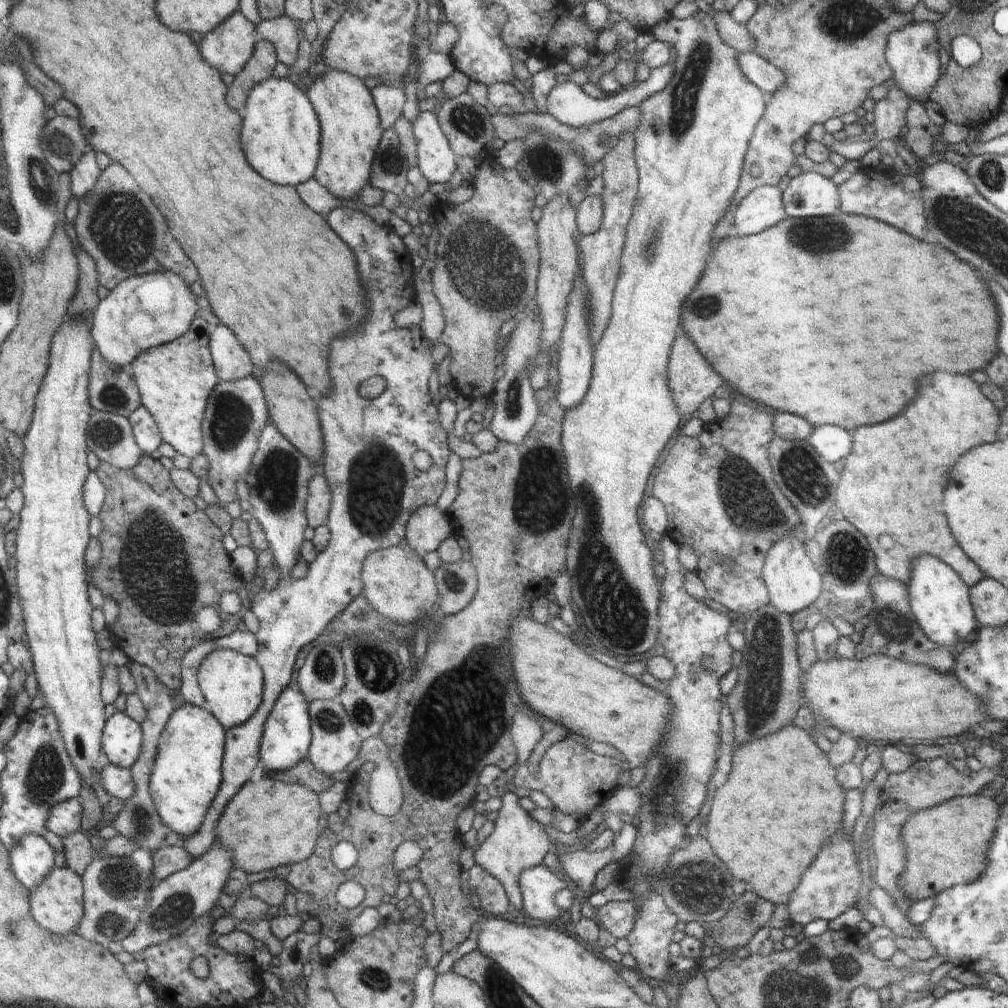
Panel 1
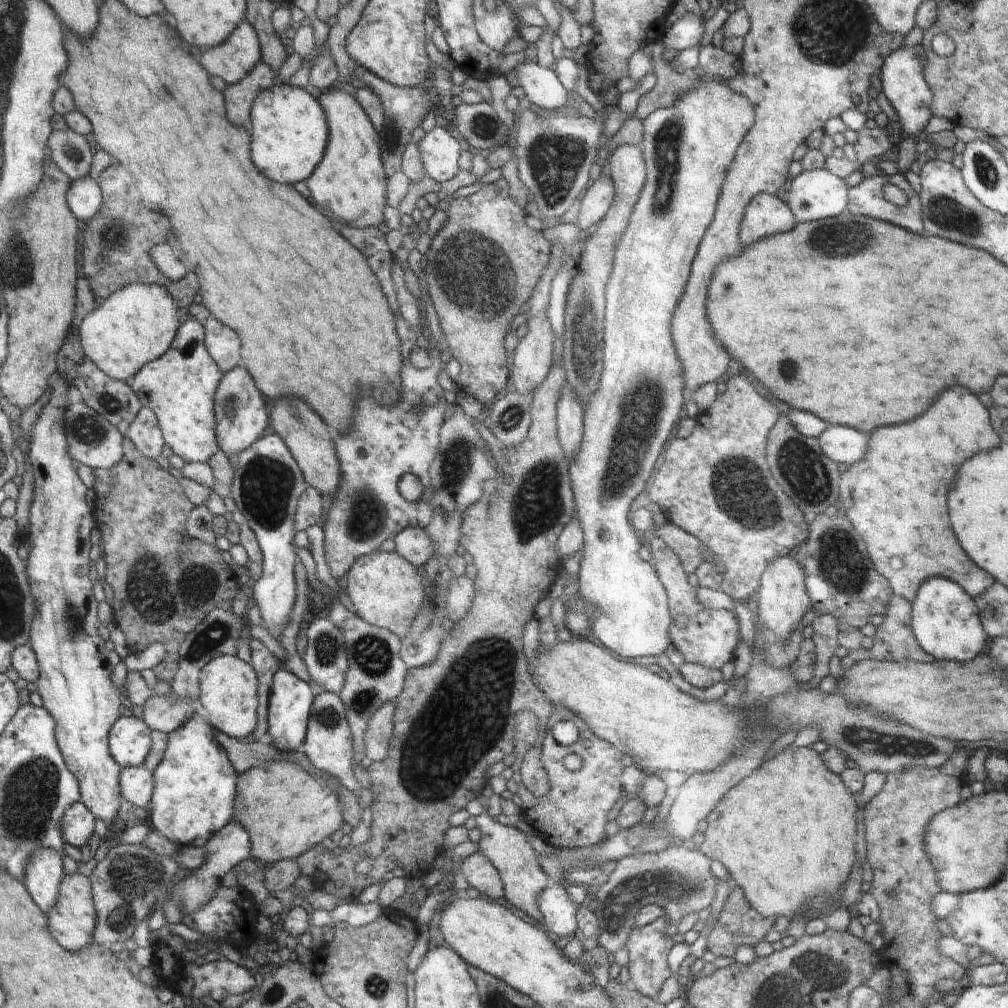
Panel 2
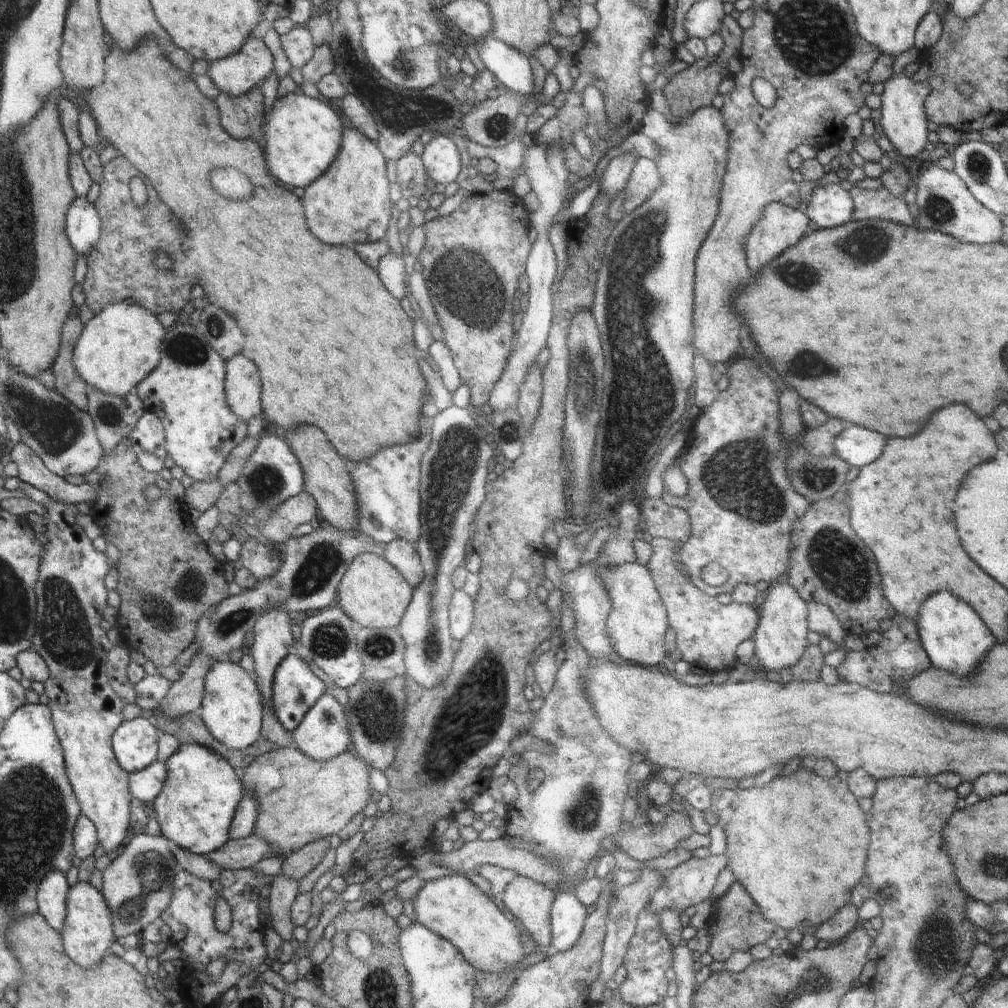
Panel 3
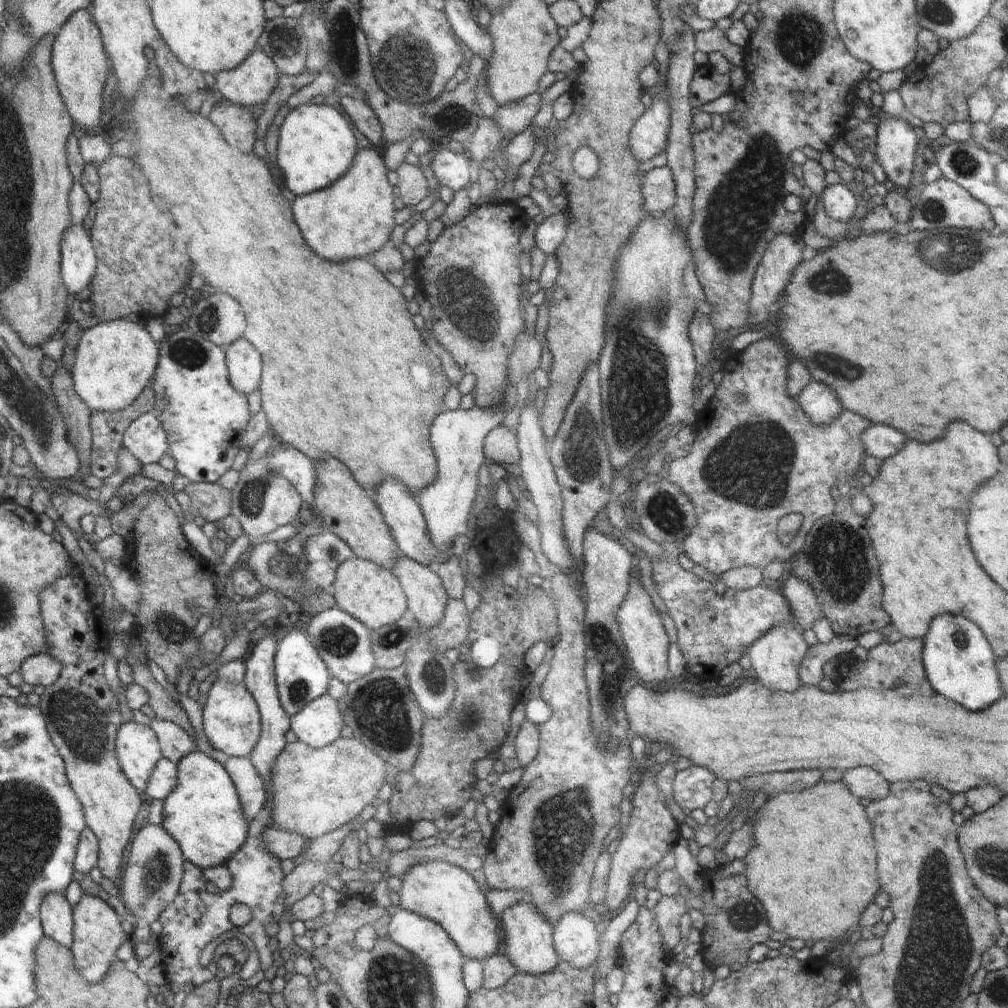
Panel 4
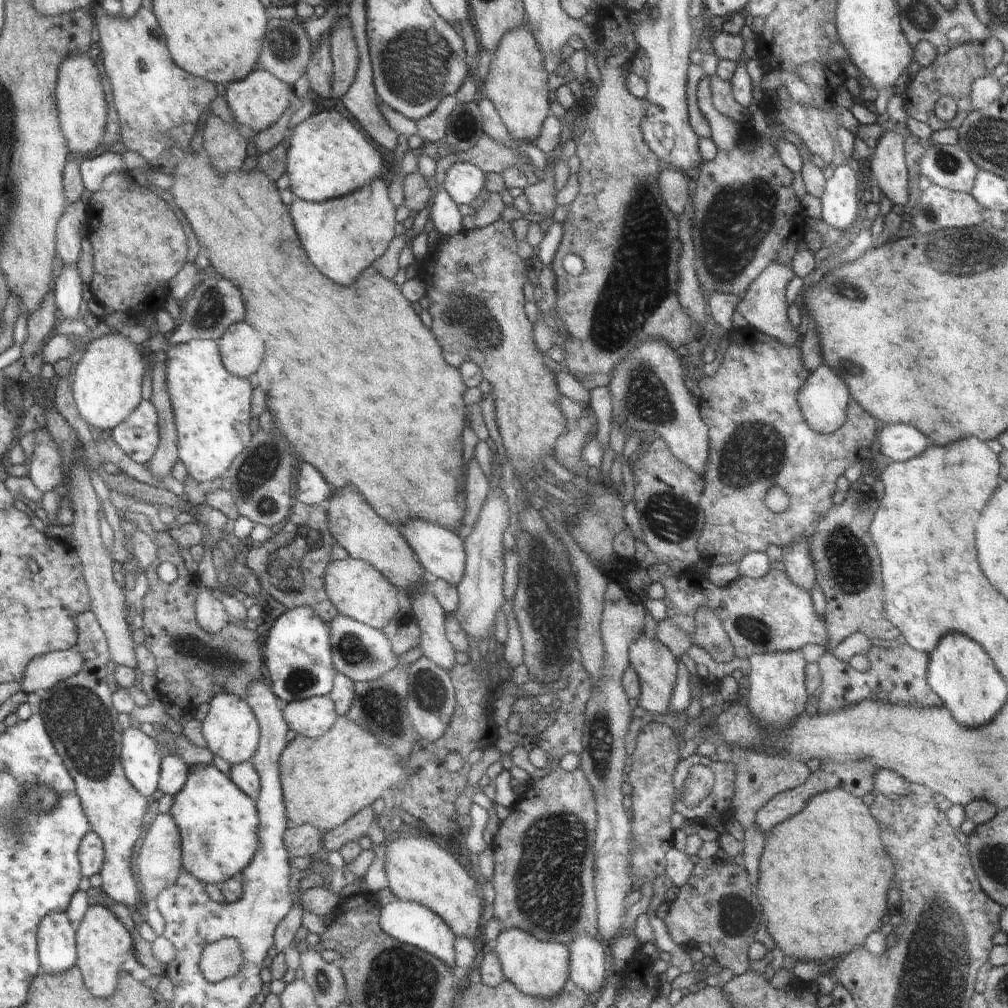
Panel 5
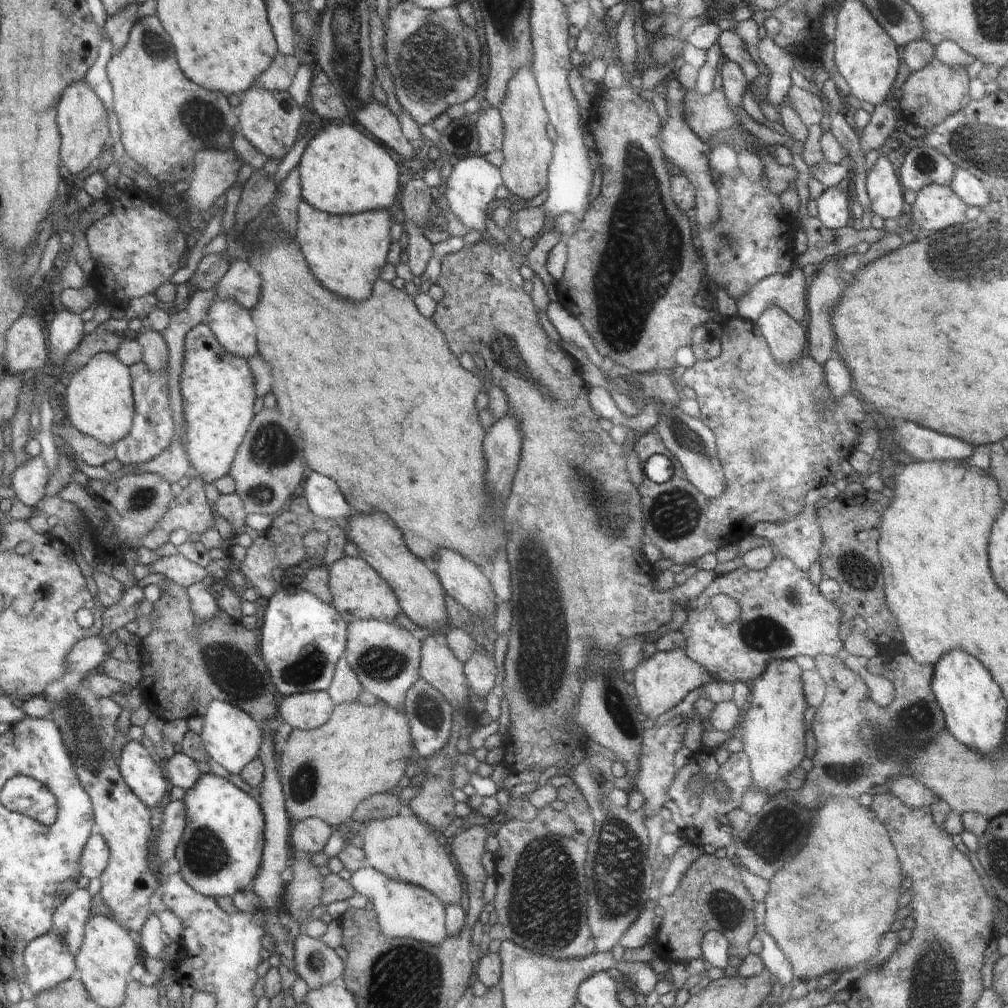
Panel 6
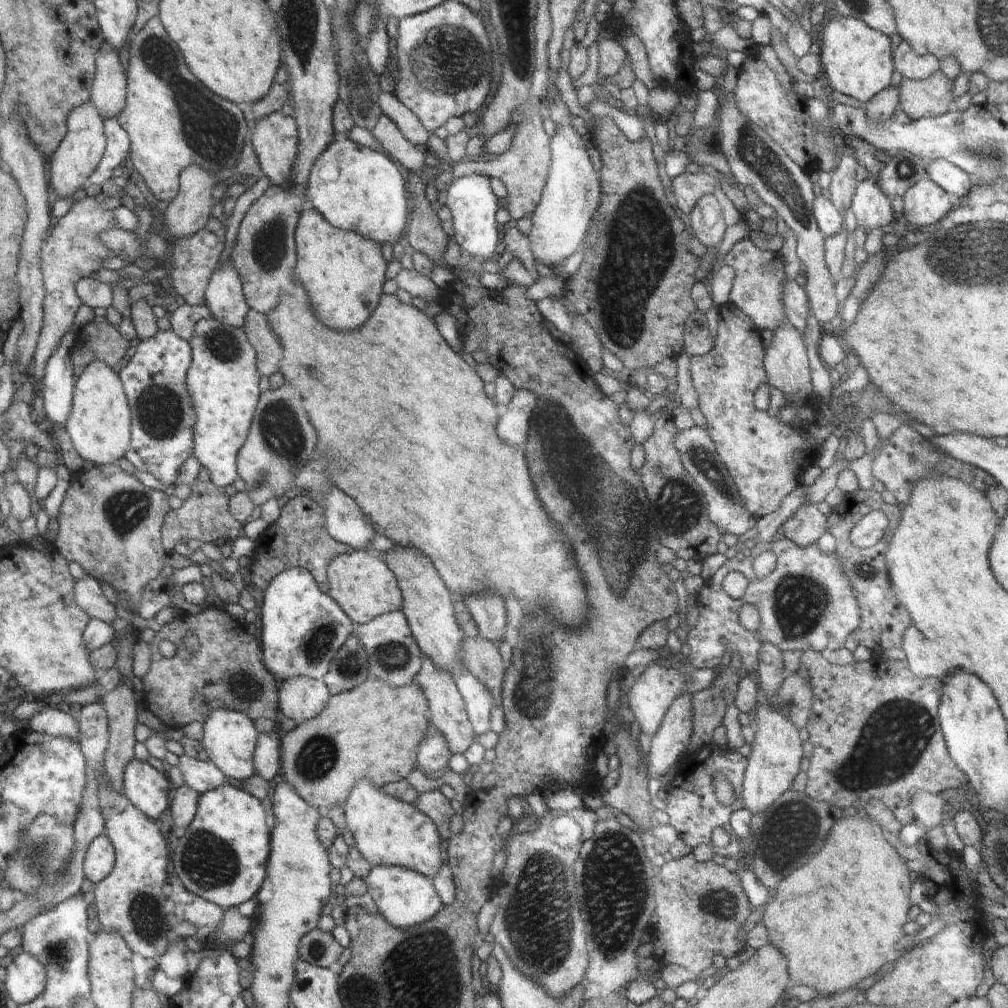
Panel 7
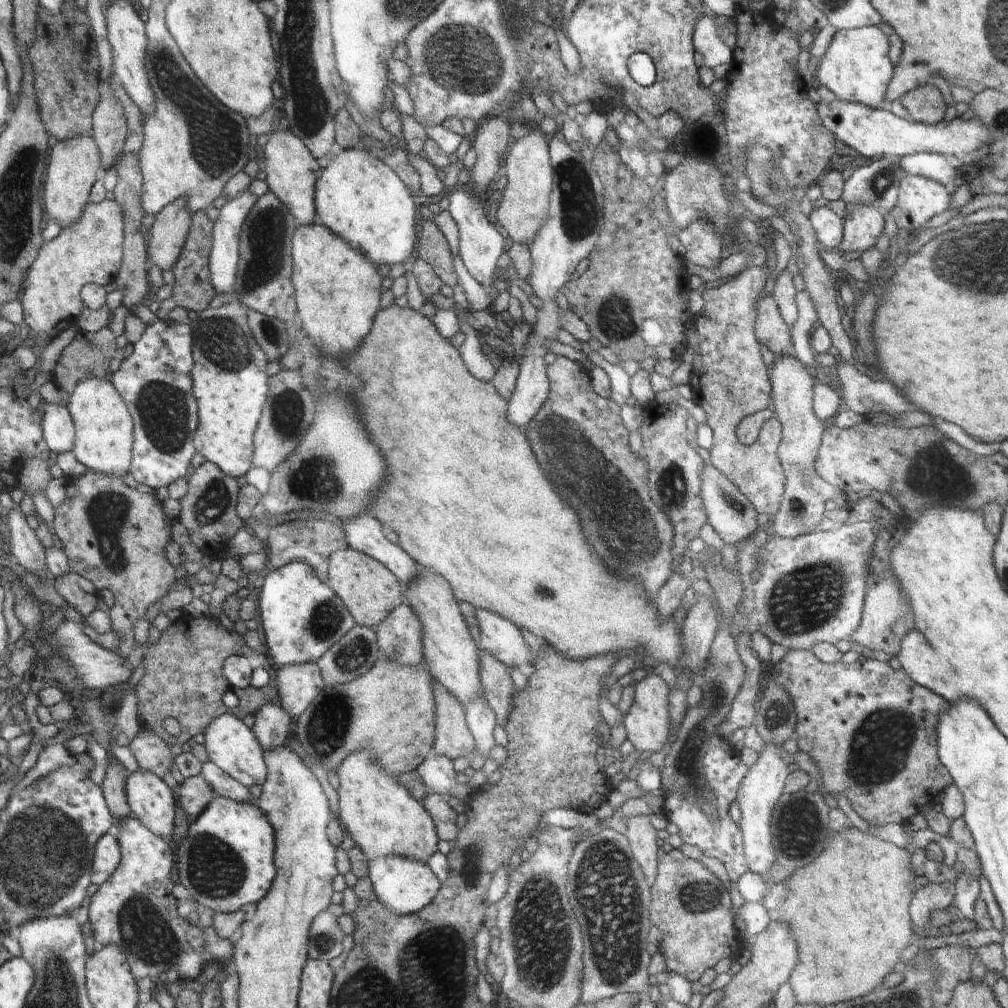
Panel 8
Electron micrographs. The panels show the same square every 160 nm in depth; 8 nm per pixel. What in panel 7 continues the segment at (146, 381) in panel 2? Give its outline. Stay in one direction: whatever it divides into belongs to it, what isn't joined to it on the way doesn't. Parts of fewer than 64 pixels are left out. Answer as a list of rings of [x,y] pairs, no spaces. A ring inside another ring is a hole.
[[[214,317],[201,319],[194,326],[191,343],[191,368],[187,387],[196,402],[196,454],[202,467],[211,471],[217,487],[230,486],[238,478],[239,450],[250,436],[252,414],[258,396],[258,375],[254,347],[242,329],[226,327]]]

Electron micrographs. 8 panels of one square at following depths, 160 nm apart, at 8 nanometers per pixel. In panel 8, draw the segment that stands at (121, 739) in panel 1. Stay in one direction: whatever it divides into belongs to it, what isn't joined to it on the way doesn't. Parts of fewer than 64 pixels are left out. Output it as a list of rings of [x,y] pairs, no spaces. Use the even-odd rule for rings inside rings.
[[[139,768],[127,776],[125,793],[133,816],[140,819],[140,822],[143,822],[148,830],[153,833],[170,838],[172,828],[174,828],[174,814],[176,814],[174,806],[176,806],[176,802],[172,798],[170,788],[160,780],[160,777],[152,771]]]

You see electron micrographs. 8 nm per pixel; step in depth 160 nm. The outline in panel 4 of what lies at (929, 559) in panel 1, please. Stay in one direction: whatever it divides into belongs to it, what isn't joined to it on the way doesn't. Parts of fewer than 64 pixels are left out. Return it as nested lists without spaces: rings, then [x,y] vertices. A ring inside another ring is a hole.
[[[940,614],[932,619],[923,641],[923,665],[927,679],[935,692],[962,704],[968,710],[980,710],[984,706],[990,706],[1002,696],[998,672],[994,668],[994,652],[988,644],[986,635],[979,626],[960,614]]]

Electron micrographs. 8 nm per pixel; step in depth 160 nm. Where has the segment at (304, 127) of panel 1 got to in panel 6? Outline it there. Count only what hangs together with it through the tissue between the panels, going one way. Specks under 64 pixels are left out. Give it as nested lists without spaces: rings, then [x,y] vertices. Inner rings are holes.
[[[342,121],[338,124],[331,122],[319,129],[318,134],[308,141],[297,164],[302,200],[311,203],[318,210],[333,215],[361,213],[396,206],[396,194],[400,194],[400,170],[396,152],[388,145],[382,144],[373,134],[364,134],[360,126],[344,124]]]

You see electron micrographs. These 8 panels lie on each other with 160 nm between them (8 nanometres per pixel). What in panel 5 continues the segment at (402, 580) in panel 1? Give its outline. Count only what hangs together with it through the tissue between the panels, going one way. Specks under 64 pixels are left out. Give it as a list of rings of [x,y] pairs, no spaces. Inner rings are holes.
[[[348,556],[341,561],[330,561],[324,582],[325,592],[338,614],[348,615],[376,629],[382,630],[389,625],[402,608],[403,597],[400,595],[400,590],[392,584],[387,575],[362,559]]]

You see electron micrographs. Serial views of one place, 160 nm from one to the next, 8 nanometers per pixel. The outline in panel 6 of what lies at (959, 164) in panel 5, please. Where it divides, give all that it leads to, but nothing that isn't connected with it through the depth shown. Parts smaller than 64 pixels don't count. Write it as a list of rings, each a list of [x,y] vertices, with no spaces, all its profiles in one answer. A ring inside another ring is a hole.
[[[924,143],[906,154],[898,176],[904,189],[919,191],[930,183],[950,185],[955,168],[955,164],[936,147]]]

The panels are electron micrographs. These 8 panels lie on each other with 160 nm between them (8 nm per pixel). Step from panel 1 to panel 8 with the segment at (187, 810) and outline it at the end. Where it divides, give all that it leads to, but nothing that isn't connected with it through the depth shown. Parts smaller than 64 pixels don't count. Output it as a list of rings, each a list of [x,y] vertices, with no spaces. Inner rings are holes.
[[[214,796],[202,814],[189,823],[188,832],[179,844],[177,854],[178,883],[182,884],[198,905],[215,912],[232,913],[246,902],[258,902],[268,892],[275,877],[274,847],[276,837],[267,815],[257,806]]]

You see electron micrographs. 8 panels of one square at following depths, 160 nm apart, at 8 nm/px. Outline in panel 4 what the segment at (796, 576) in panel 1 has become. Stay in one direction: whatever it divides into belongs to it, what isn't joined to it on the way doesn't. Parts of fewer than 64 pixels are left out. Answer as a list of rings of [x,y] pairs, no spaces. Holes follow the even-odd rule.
[[[784,621],[774,625],[754,644],[750,645],[746,655],[750,658],[756,679],[773,691],[792,692],[801,685],[799,666],[806,656],[808,644],[802,638],[802,627],[796,621]]]

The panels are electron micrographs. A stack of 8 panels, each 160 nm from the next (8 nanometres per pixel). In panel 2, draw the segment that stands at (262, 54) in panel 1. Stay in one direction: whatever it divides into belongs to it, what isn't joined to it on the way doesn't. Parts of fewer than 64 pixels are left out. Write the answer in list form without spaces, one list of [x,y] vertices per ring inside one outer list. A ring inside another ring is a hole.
[[[258,61],[250,73],[241,81],[227,84],[224,89],[229,121],[245,127],[250,122],[251,106],[261,90],[270,88],[275,82],[275,70],[265,62]]]

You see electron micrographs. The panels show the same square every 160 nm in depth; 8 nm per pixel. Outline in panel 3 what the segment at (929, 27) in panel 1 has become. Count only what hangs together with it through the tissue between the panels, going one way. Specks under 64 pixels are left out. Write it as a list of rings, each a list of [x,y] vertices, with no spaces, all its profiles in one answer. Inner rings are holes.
[[[898,73],[883,83],[881,95],[880,124],[885,135],[896,146],[894,155],[898,158],[914,156],[922,151],[932,139],[928,131],[928,120],[925,115],[924,101],[927,100],[928,86],[921,85],[914,77]]]

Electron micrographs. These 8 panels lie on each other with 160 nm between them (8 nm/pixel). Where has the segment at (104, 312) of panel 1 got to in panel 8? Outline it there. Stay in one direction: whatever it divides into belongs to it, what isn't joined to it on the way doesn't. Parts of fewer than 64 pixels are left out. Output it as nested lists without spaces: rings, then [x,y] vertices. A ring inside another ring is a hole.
[[[88,377],[74,387],[67,400],[76,426],[71,451],[78,462],[90,470],[124,477],[132,460],[133,420],[119,391],[105,378]]]

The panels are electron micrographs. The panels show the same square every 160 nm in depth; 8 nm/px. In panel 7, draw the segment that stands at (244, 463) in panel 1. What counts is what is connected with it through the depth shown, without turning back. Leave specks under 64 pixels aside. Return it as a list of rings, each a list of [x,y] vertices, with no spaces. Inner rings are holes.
[[[231,258],[222,268],[216,268],[214,274],[209,280],[205,292],[205,305],[210,310],[212,316],[226,327],[232,327],[244,330],[245,321],[248,318],[247,302],[244,302],[242,296],[242,287],[240,286],[240,277],[237,270],[232,266]]]

